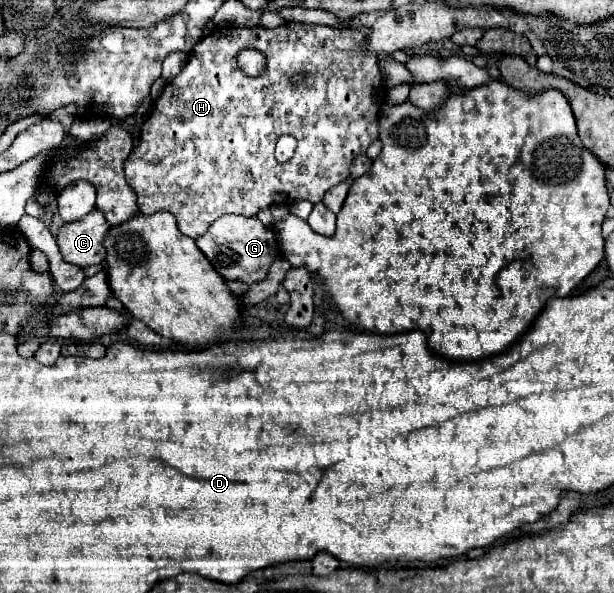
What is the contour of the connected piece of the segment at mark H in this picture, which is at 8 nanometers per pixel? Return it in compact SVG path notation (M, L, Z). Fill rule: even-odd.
M286 22L284 26L278 26L274 30L262 28L262 26L258 26L258 28L218 28L212 34L208 34L206 38L202 38L196 44L196 48L192 48L190 58L188 58L186 66L182 68L182 72L164 86L162 94L154 102L154 108L152 108L150 116L142 124L138 146L130 152L130 156L128 156L126 164L124 164L126 180L134 188L134 192L138 194L140 212L146 214L146 216L152 216L156 212L172 212L176 216L180 232L196 240L198 236L202 236L210 228L210 224L214 220L218 220L224 214L256 216L258 210L262 210L266 206L272 206L274 202L284 204L284 206L292 206L296 200L308 200L312 204L322 202L322 196L324 196L326 190L330 190L332 186L344 182L350 176L348 168L350 168L352 160L356 156L364 154L366 148L372 144L372 140L378 138L378 110L380 110L380 106L384 102L384 98L382 98L384 82L382 82L382 76L380 76L380 70L378 70L378 60L368 60L368 62L366 60L356 60L356 52L352 52L352 48L356 48L356 44L360 44L360 40L364 40L364 32L360 28L340 30L340 28L332 28L332 26L300 24L300 22ZM242 48L254 48L254 50L260 50L262 54L266 54L268 68L266 68L264 76L248 78L236 68L236 54ZM332 66L340 68L340 72L334 74ZM300 70L312 72L312 80L306 80L304 84L290 84L290 76L294 72L300 72ZM284 134L294 136L298 146L296 146L294 156L288 162L278 162L276 156L274 156L274 146L276 146L276 140L280 136L284 136Z

